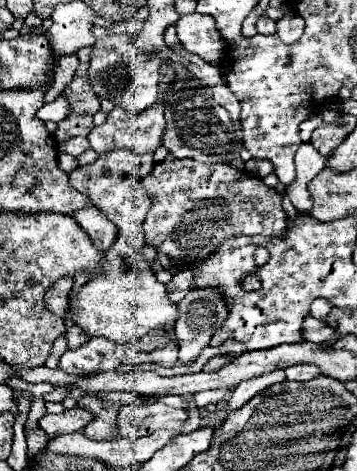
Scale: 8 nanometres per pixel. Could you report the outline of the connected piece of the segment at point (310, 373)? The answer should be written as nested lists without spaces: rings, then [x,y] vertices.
[[[296,364],[296,366],[288,366],[284,368],[286,372],[286,378],[288,380],[296,380],[296,382],[306,382],[306,380],[312,380],[320,374],[320,370],[312,364]]]

